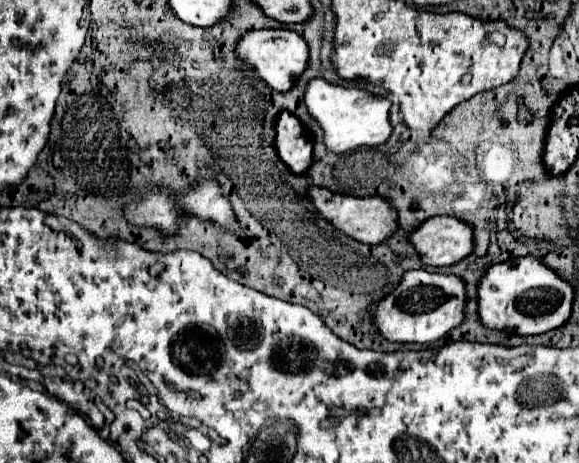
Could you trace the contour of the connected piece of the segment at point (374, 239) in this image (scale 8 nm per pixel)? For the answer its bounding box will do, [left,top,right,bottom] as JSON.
[310,188,398,244]

